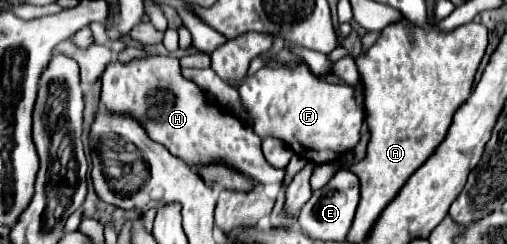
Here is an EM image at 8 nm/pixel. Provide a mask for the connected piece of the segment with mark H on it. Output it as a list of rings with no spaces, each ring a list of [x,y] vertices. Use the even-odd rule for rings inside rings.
[[[149,55],[131,59],[129,63],[113,61],[107,65],[101,77],[101,103],[109,111],[131,113],[145,127],[151,139],[165,145],[173,155],[181,157],[189,167],[205,165],[211,161],[225,161],[237,171],[253,177],[257,183],[277,183],[283,185],[285,171],[271,167],[261,151],[261,141],[255,131],[251,131],[243,121],[231,117],[227,109],[219,111],[209,105],[201,93],[201,89],[181,79],[179,61],[175,57]]]

